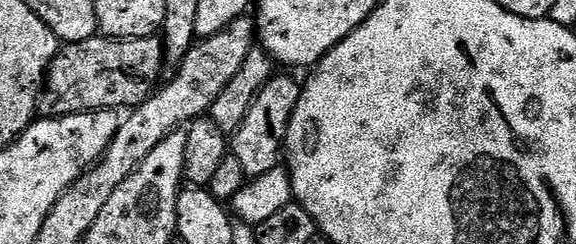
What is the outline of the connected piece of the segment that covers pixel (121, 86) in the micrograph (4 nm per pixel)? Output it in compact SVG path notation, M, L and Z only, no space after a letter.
M97 36L81 42L61 45L56 59L50 64L44 75L44 84L40 91L38 114L41 118L61 118L71 114L89 114L95 110L123 111L123 106L135 108L161 85L160 73L165 73L164 43L159 37L151 38L106 38Z

